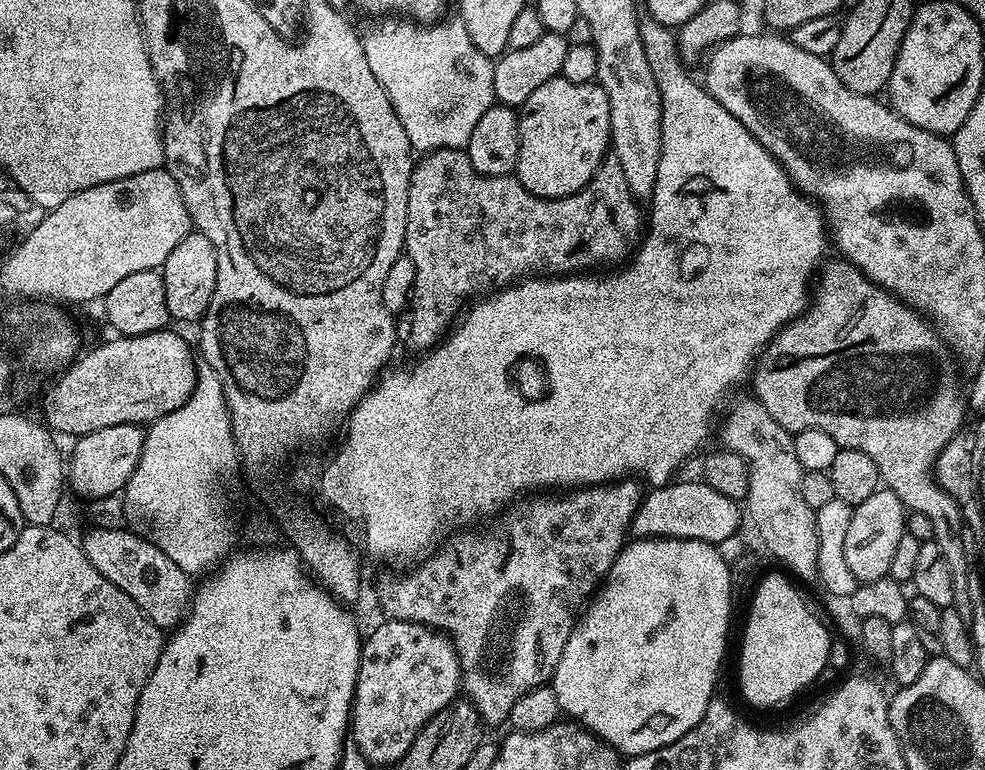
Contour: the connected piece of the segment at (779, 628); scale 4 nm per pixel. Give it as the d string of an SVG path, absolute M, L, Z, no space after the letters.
M772 572L761 578L748 608L744 637L740 640L740 692L745 702L756 708L772 708L775 704L786 703L791 696L810 687L828 668L828 651L833 637L828 636L827 626L812 613L803 594L795 588L797 585L787 575L784 576Z

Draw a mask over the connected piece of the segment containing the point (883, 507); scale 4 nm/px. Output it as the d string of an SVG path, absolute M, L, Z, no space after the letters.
M877 488L866 502L855 505L852 509L850 526L846 530L846 566L854 574L857 584L874 582L888 575L890 562L906 531L906 509L904 503L889 488Z

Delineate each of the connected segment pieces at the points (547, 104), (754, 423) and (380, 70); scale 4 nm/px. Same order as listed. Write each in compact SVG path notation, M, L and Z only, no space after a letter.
M558 75L550 82L542 82L542 86L538 86L538 90L534 90L534 94L530 94L530 98L526 98L526 102L520 105L518 115L520 145L514 175L535 196L547 196L549 200L557 200L559 196L569 196L582 190L609 155L612 139L610 102L606 98L606 90L602 90L599 83L570 82L564 76Z
M749 398L730 408L727 409L728 417L724 420L720 436L724 439L723 447L727 451L736 452L748 461L747 519L748 516L752 519L765 550L778 563L785 564L789 568L787 571L797 581L815 581L818 577L816 514L813 508L806 506L802 498L802 469L798 458L794 458L793 433L778 426L778 422L774 422L774 418L766 414L764 407L755 398Z
M392 18L384 20L369 30L363 37L366 50L366 62L370 62L370 70L374 70L374 78L382 82L402 126L406 130L406 138L410 138L413 149L417 153L427 154L436 148L467 149L470 134L474 134L474 126L482 119L482 114L490 110L496 95L494 94L493 57L482 54L474 42L470 42L470 34L466 34L466 26L459 18L452 18L445 24L432 22L429 28L420 24L411 24L408 18Z

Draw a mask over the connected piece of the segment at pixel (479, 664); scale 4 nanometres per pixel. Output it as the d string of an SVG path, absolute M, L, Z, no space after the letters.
M625 478L607 484L580 486L575 490L565 491L563 494L532 494L527 498L517 499L491 521L493 524L489 528L484 528L481 532L460 530L449 535L431 555L421 559L415 567L408 570L413 570L413 572L408 572L405 576L398 577L393 584L386 585L380 592L380 608L384 611L383 615L394 620L427 624L429 628L434 628L449 637L456 650L456 657L460 659L462 692L466 700L476 708L477 714L485 725L500 723L503 725L508 719L510 710L514 710L514 702L518 702L522 694L547 685L551 681L554 670L558 666L558 658L562 658L562 650L566 650L566 642L570 638L572 627L576 625L586 601L607 576L610 566L616 561L617 554L629 539L632 519L642 499L642 491L640 492L636 484L639 483L635 479Z

